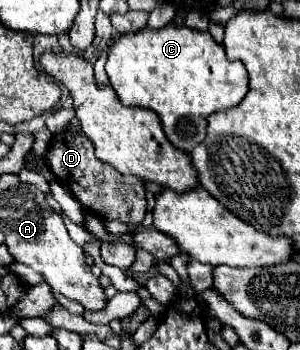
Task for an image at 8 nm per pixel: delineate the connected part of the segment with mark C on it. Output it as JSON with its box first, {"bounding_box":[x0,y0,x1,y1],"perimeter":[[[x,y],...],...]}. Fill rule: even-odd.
{"bounding_box":[106,25,248,151],"perimeter":[[[166,25],[162,29],[144,27],[136,33],[120,35],[108,51],[106,73],[110,77],[110,85],[124,105],[138,105],[152,109],[160,121],[168,141],[182,149],[192,151],[206,137],[206,117],[216,111],[224,111],[236,107],[248,93],[248,71],[242,61],[230,61],[208,31],[188,29],[184,25]]]}

